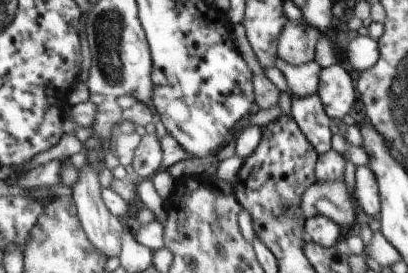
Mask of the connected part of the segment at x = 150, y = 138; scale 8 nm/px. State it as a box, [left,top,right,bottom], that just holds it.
[132,133,163,179]

